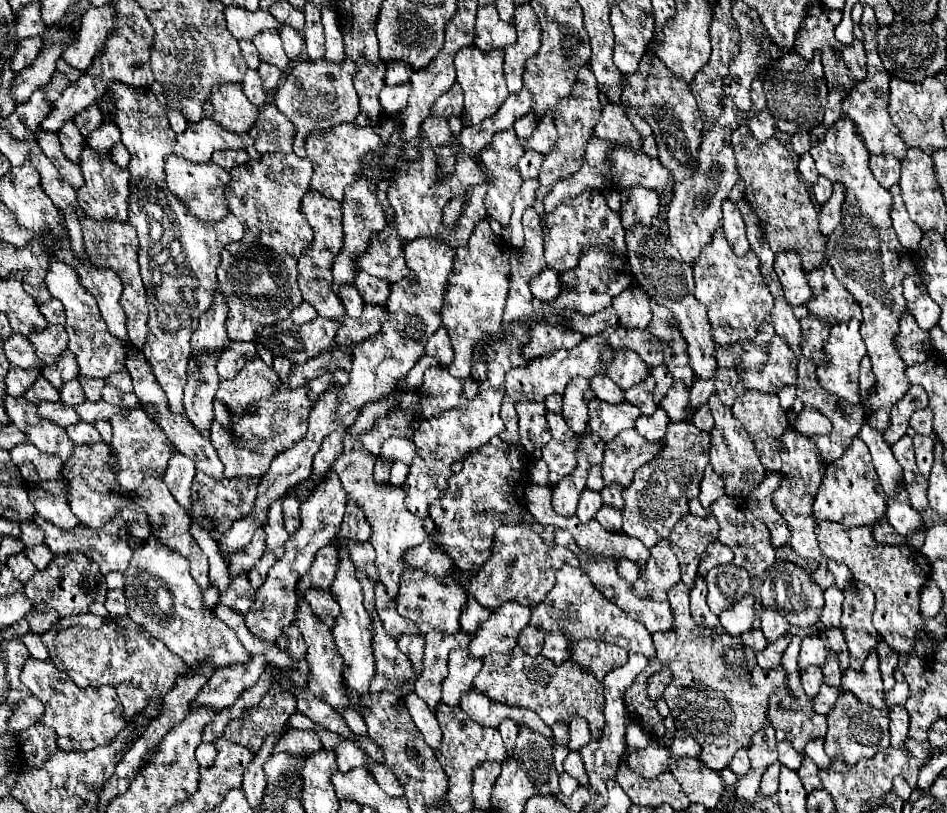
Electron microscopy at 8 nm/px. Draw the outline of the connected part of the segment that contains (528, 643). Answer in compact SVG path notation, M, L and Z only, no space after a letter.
M528 624L518 636L518 644L522 644L522 648L526 648L526 652L530 652L532 656L540 654L542 640L544 640L544 630L536 628L532 624Z

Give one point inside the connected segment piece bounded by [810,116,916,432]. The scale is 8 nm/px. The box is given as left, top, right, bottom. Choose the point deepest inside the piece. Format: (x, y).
(864, 251)

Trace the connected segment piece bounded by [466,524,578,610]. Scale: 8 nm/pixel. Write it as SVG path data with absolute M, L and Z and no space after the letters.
M528 524L500 526L494 534L494 548L486 566L478 576L470 578L470 596L474 596L482 606L494 610L504 602L520 602L524 606L538 606L546 594L554 588L554 574L564 564L578 566L578 558L566 548L549 547Z

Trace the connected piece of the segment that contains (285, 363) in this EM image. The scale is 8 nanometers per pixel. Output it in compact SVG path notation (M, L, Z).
M275 356L273 361L273 368L280 374L280 378L282 378L282 382L286 382L288 380L288 374L290 374L290 368L294 366L295 363L288 358L284 358L284 356Z

